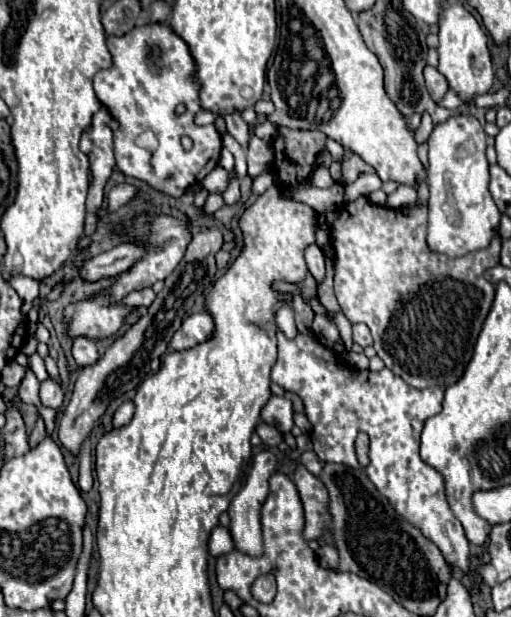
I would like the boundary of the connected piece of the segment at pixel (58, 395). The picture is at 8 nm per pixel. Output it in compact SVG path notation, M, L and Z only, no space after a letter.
M51 378L41 382L39 388L39 400L45 408L59 408L59 404L63 404L63 390L59 384L55 384Z

